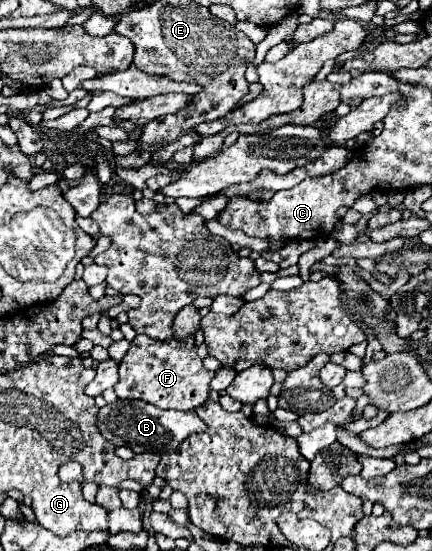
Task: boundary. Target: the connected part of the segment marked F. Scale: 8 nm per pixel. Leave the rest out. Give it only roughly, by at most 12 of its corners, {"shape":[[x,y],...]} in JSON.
{"shape":[[136,335],[120,361],[120,399],[192,411],[208,399],[194,337]]}

